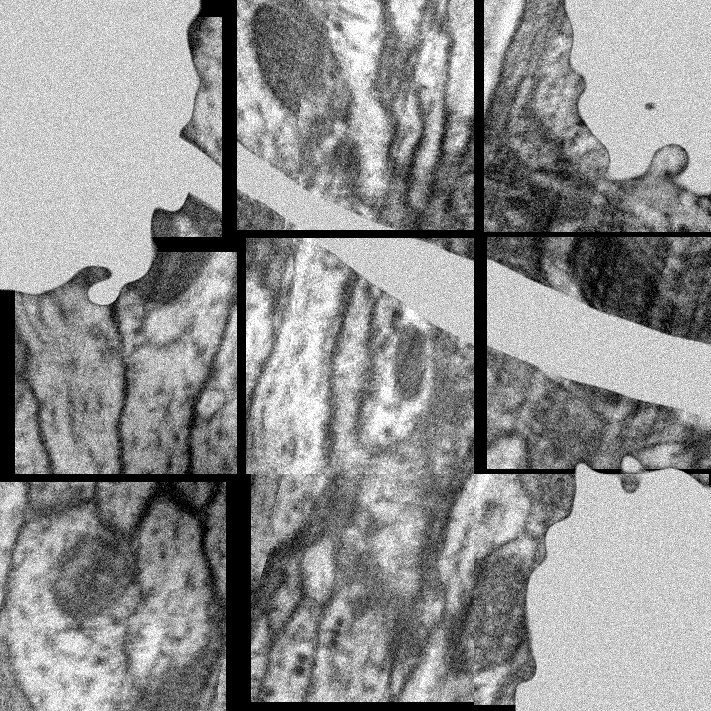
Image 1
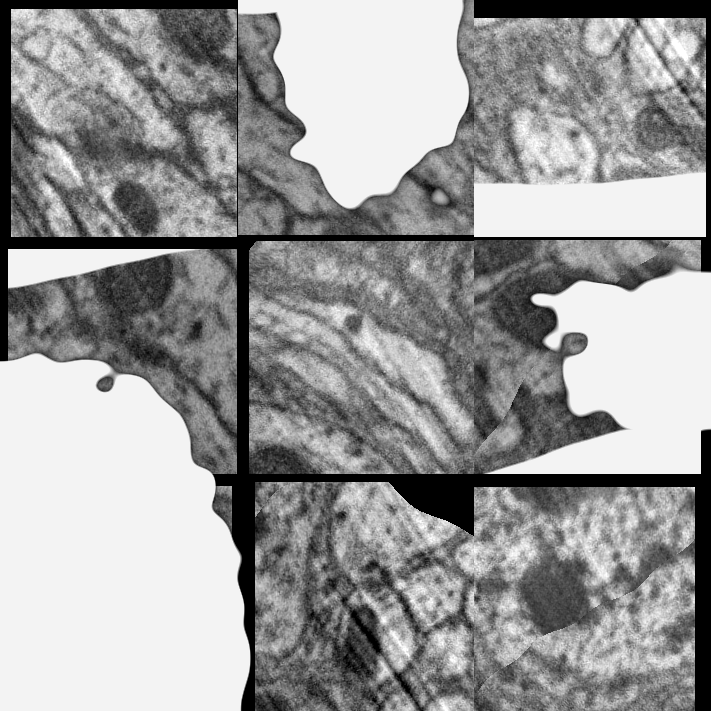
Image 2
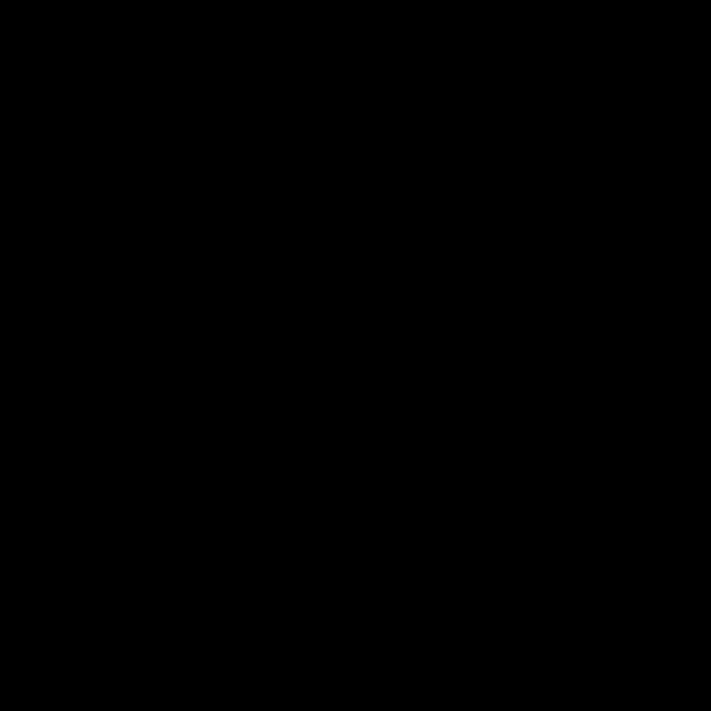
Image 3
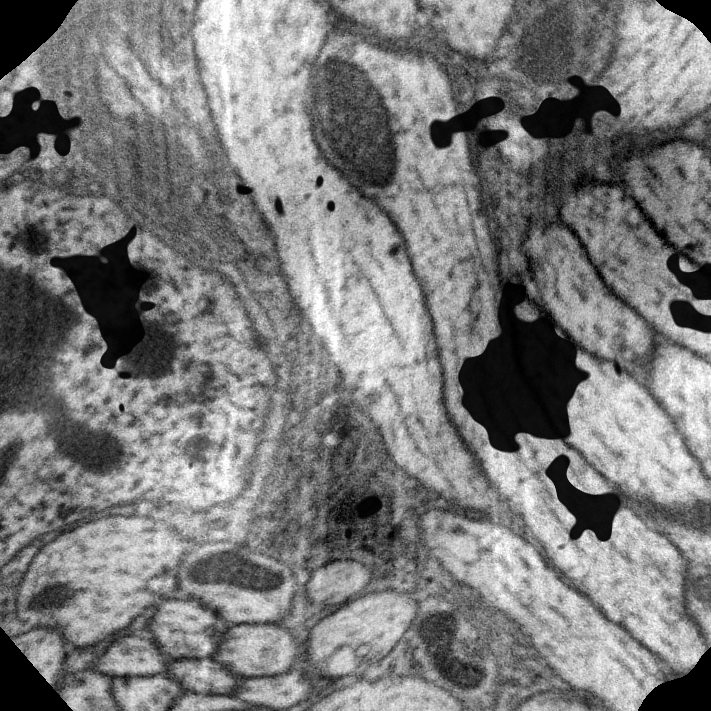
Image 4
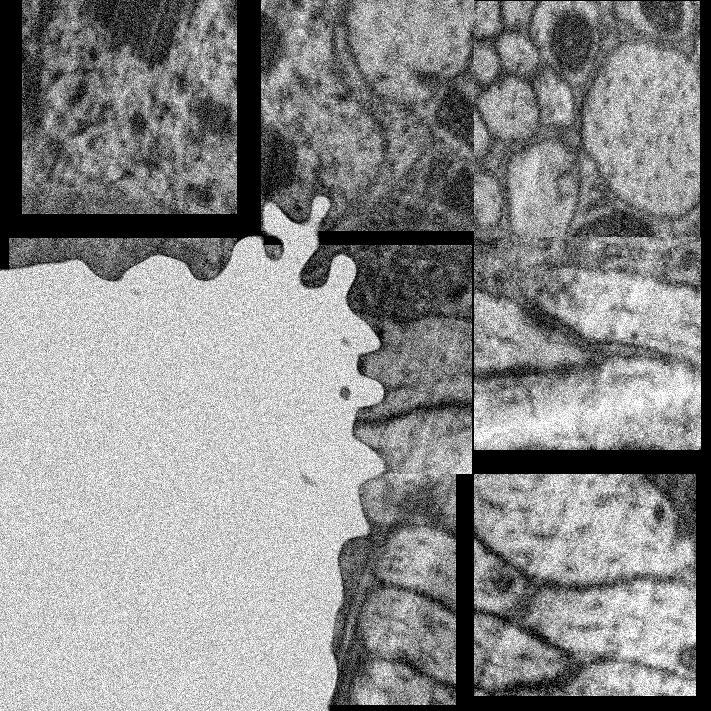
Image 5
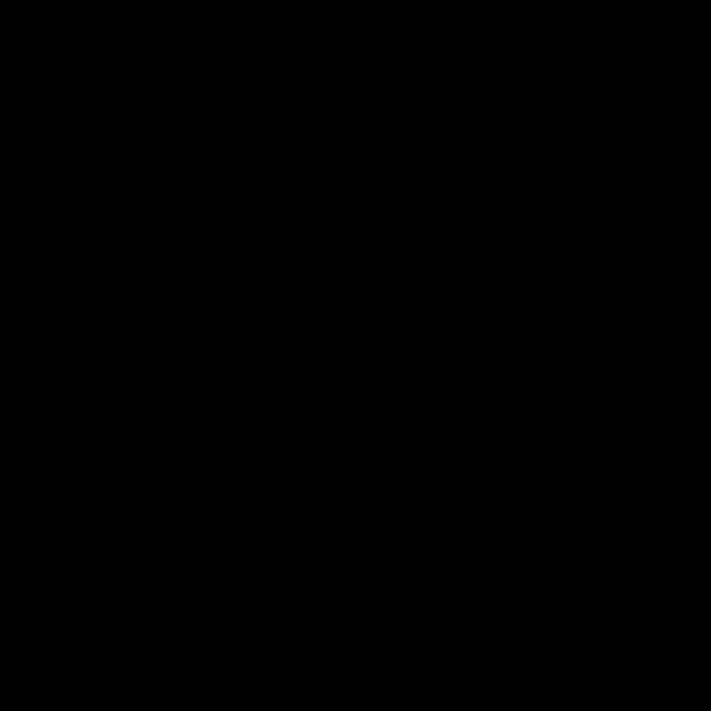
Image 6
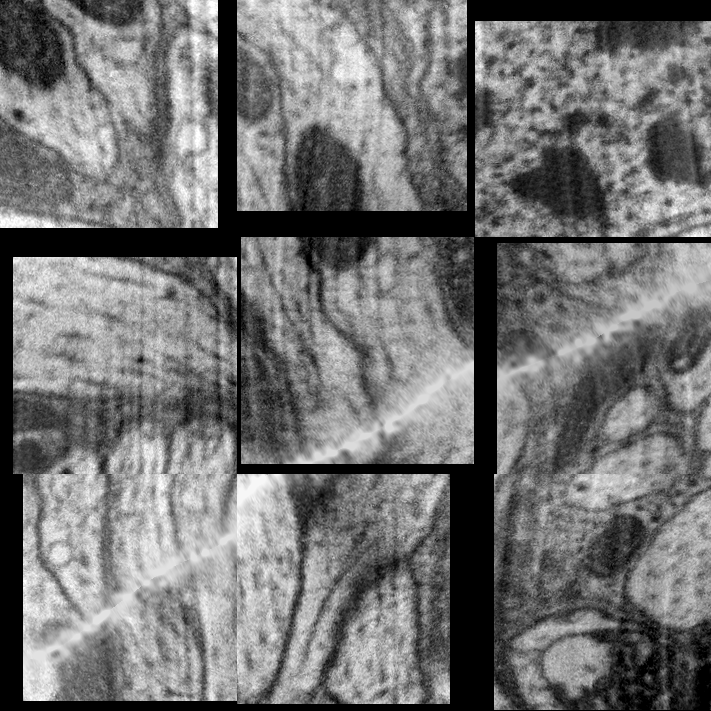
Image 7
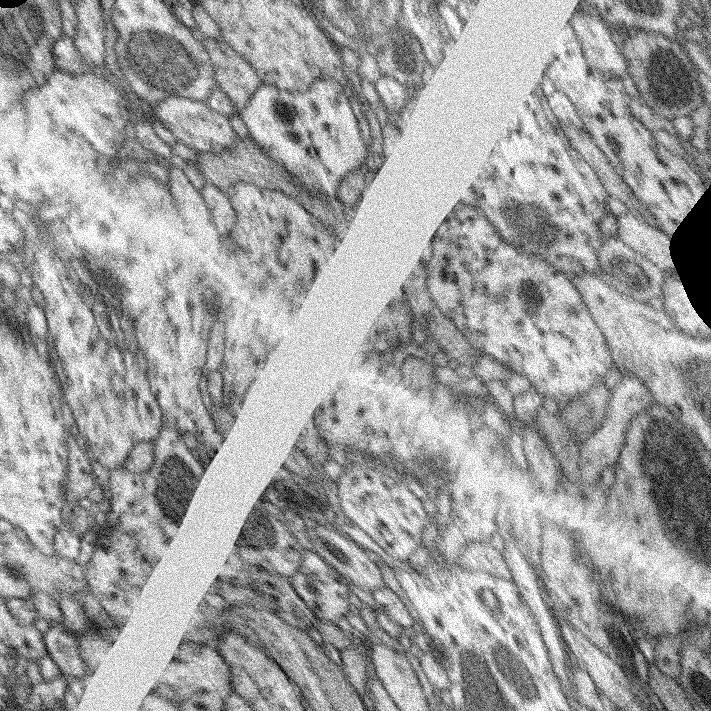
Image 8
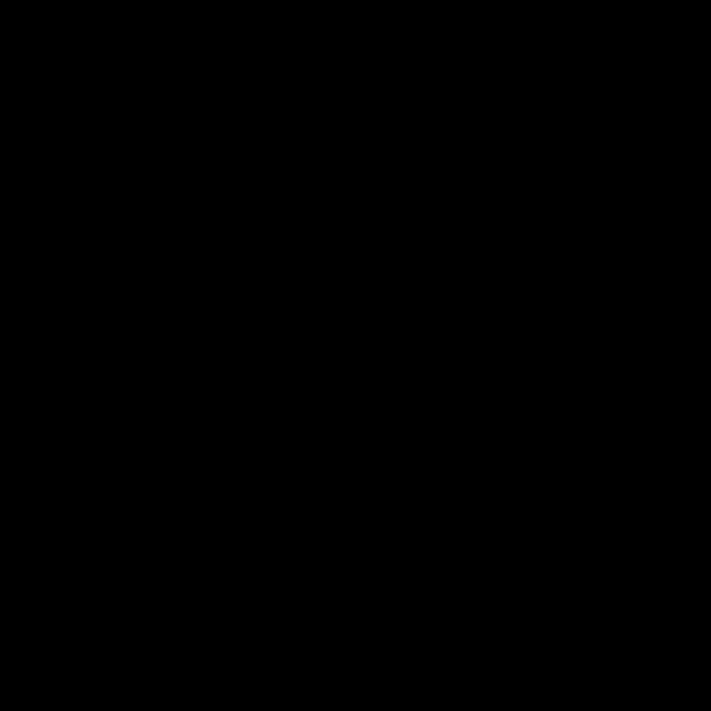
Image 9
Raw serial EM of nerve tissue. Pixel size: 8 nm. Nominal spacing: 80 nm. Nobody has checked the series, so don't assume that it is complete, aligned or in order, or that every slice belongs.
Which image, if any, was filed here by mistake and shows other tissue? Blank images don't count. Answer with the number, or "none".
8

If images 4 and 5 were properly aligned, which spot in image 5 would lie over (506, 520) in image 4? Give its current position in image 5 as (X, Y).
(558, 342)

